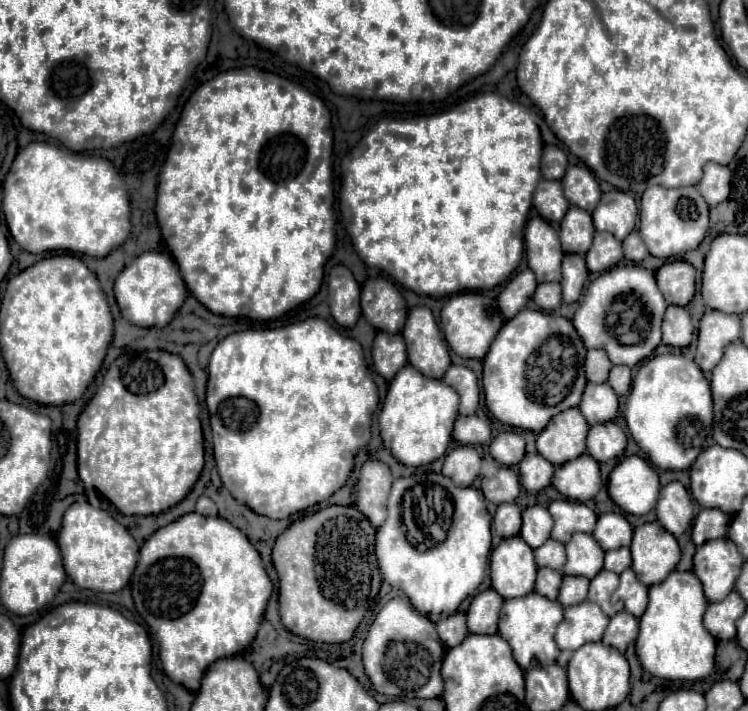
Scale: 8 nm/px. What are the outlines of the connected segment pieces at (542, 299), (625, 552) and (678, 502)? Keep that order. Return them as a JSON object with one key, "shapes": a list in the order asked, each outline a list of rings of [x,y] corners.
{"shapes":[[[[543,282],[537,286],[533,294],[533,302],[541,310],[555,310],[561,306],[561,284],[559,282]]],[[[617,548],[617,550],[605,552],[605,570],[621,574],[629,566],[631,566],[631,552],[629,552],[629,548]]],[[[681,482],[667,484],[659,494],[655,512],[659,524],[675,538],[687,532],[693,522],[693,504],[685,486]]]]}

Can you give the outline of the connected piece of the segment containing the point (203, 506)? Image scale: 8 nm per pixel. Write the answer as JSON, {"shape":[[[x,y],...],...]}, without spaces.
{"shape":[[[201,496],[201,498],[197,500],[197,510],[195,510],[195,512],[203,514],[203,516],[217,516],[217,506],[215,506],[215,502],[213,502],[211,498]]]}

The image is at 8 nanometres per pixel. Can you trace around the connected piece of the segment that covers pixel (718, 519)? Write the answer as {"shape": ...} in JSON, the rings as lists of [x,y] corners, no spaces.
{"shape":[[[703,508],[697,514],[693,530],[691,530],[691,538],[693,538],[695,546],[701,546],[707,540],[723,538],[727,534],[727,524],[729,524],[727,514],[723,514],[721,510],[715,510],[715,508]]]}

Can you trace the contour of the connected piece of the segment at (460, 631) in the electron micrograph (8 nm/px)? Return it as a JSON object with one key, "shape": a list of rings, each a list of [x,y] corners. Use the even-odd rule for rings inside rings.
{"shape":[[[457,612],[453,616],[447,616],[443,620],[437,622],[437,634],[441,638],[441,642],[447,648],[457,646],[465,636],[467,636],[467,624],[465,624],[465,614]]]}

